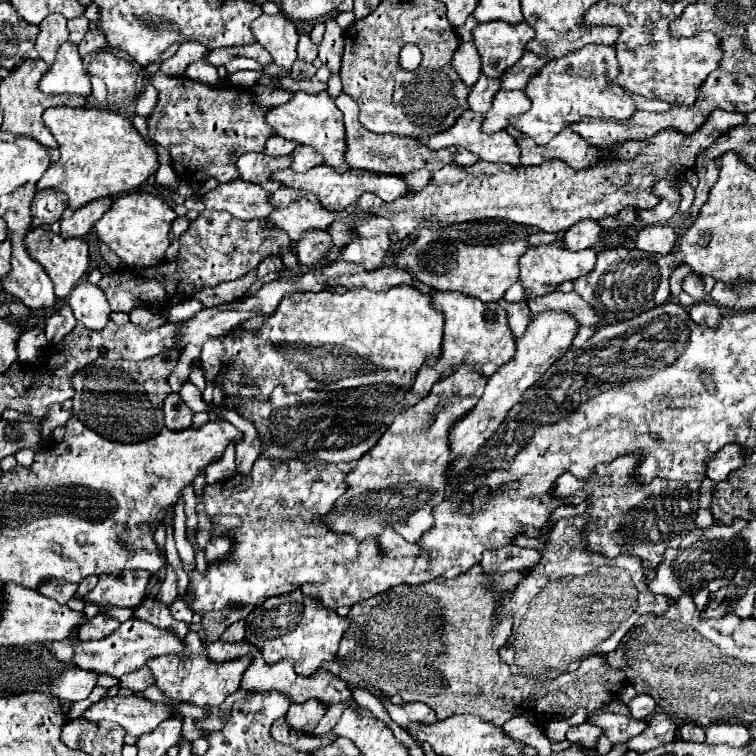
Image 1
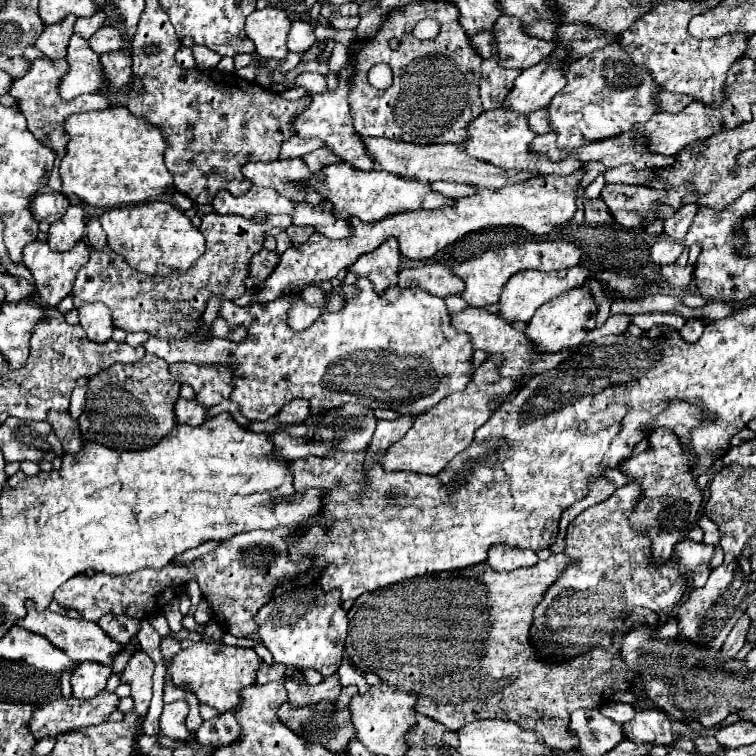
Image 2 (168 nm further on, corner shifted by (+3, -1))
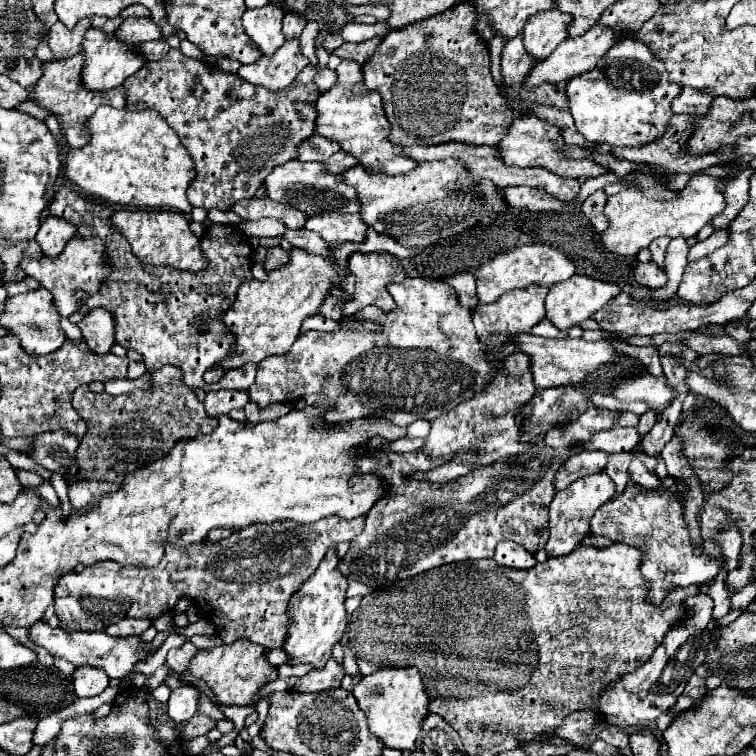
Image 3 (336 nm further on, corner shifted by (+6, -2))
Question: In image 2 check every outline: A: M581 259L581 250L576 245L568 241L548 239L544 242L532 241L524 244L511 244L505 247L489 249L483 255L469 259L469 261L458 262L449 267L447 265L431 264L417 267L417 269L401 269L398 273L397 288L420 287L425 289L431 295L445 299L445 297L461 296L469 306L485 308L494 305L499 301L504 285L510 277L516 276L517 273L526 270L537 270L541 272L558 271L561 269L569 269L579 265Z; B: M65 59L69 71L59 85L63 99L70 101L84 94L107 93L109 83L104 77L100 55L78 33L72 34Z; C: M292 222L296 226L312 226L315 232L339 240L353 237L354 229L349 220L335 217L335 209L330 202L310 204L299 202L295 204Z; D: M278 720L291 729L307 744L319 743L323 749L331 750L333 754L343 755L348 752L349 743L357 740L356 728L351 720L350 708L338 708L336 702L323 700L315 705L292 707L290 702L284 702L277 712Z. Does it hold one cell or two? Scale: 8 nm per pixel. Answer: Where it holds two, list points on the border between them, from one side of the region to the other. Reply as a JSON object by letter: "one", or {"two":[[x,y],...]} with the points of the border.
{"A":{"two":[[451,267],[463,281],[464,290],[461,295]]},"B":"one","C":"one","D":"one"}

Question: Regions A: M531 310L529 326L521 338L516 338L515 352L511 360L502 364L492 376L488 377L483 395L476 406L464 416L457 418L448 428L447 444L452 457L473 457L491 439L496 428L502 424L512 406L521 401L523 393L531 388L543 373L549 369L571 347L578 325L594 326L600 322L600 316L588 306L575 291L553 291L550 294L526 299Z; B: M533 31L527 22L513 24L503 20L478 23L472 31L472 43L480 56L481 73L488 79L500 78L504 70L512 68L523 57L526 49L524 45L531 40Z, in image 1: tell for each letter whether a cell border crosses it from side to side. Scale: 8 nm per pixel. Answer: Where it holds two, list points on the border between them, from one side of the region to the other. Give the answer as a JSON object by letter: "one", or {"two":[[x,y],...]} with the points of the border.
{"A":{"two":[[530,322],[543,311],[557,310],[568,313],[578,324]]},"B":"one"}

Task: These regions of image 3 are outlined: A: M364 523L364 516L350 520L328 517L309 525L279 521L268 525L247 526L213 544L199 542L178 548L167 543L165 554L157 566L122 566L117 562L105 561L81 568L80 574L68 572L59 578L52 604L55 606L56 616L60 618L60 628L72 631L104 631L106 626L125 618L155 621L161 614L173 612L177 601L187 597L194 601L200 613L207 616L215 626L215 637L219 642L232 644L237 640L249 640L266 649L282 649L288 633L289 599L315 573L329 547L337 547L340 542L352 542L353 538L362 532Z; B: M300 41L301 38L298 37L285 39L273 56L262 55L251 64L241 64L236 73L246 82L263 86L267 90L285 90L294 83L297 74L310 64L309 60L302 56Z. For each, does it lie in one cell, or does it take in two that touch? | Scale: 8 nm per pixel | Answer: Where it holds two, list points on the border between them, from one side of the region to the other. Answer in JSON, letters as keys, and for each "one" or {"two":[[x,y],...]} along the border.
{"A":"one","B":"one"}

